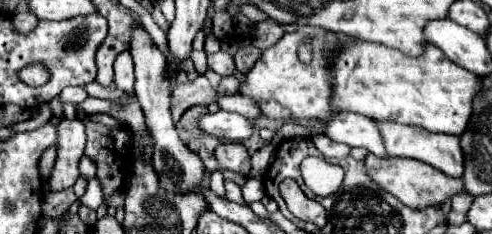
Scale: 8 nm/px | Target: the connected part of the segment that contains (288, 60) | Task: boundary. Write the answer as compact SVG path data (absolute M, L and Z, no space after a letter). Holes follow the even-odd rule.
M300 28L296 32L284 34L274 46L266 48L254 68L244 74L244 82L240 84L240 94L252 98L262 116L270 120L308 120L316 118L326 122L328 114L334 110L330 108L330 74L328 74L328 54L336 48L336 34L322 30L322 28ZM304 34L312 34L316 38L316 62L302 64L296 56Z

